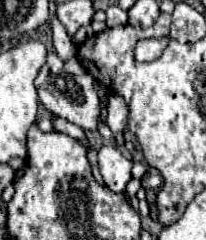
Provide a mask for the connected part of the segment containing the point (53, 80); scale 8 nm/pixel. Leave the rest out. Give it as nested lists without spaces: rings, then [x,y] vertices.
[[[50,50],[46,56],[46,64],[40,68],[34,80],[34,86],[36,86],[40,102],[44,104],[48,112],[68,122],[74,122],[76,126],[84,130],[96,130],[98,118],[100,118],[100,100],[94,90],[94,78],[90,78],[90,74],[74,76],[74,74],[64,72],[64,60],[60,60],[58,54]]]

